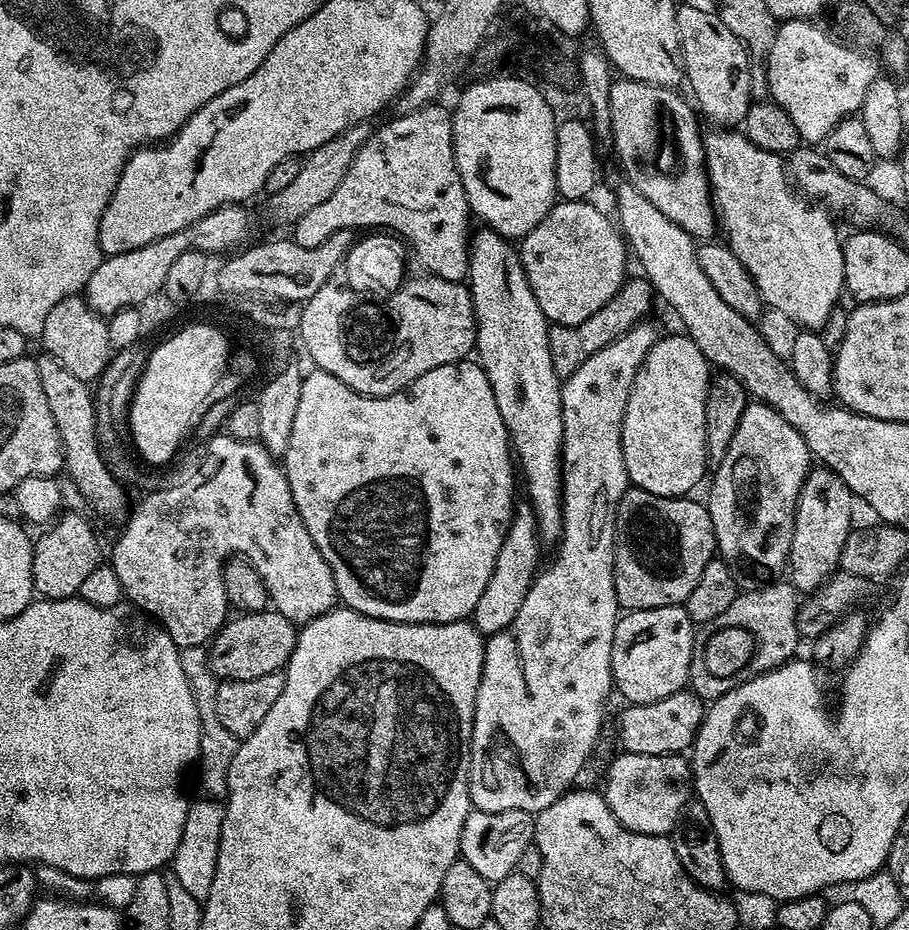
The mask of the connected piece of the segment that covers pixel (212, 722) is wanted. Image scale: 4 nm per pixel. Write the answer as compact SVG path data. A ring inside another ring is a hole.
M190 646L180 649L180 661L182 671L190 682L190 690L194 694L194 702L198 706L200 715L200 755L198 757L198 769L200 768L200 788L205 797L224 798L228 794L228 771L230 762L236 753L238 737L230 734L222 722L218 722L216 713L216 695L221 681L208 668L207 659L196 660L196 655L201 655L201 646Z

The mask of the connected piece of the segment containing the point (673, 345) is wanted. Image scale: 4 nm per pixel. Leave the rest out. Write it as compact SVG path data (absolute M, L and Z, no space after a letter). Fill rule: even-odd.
M686 334L661 335L632 383L622 418L622 454L633 485L659 496L683 496L709 471L706 450L708 359Z

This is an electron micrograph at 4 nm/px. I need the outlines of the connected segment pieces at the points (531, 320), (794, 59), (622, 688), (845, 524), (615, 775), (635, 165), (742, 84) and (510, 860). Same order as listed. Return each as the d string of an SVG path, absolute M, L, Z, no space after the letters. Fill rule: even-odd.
M484 226L481 232L471 237L466 283L472 293L472 309L476 315L475 355L483 368L490 386L494 390L494 402L498 402L498 414L508 427L508 439L512 445L522 484L528 487L527 503L536 515L536 530L545 545L552 546L559 541L560 527L564 524L564 497L562 495L562 378L554 370L550 358L548 329L550 322L538 306L538 298L530 290L530 282L524 273L520 253L513 241L499 236Z
M811 19L783 21L776 29L773 45L766 57L770 100L790 116L801 141L822 142L840 120L859 113L862 98L866 98L870 82L874 82L878 75L878 60L875 55L872 56L863 56L858 49L835 40L826 29L819 28Z
M679 604L651 608L650 610L628 610L616 622L614 646L612 647L612 682L617 693L625 696L628 704L645 704L670 698L670 694L685 691L690 674L690 658L694 650L697 629L688 616L687 607Z
M823 466L813 467L809 471L798 494L794 534L787 562L790 572L792 568L790 583L796 587L797 593L807 594L820 588L839 569L842 546L846 546L846 538L854 531L852 504L853 494L846 482L838 478L838 474Z
M621 751L619 755L613 758L602 787L603 798L614 818L638 834L668 836L680 821L680 813L688 807L694 792L689 761L680 754L663 756Z
M613 79L608 90L612 123L610 144L616 147L616 156L628 175L625 176L627 183L633 184L638 194L654 202L670 222L682 226L682 230L694 238L712 238L718 232L718 217L712 207L702 131L696 125L698 116L693 105L678 93L637 80Z
M683 3L676 10L684 80L692 87L691 99L699 115L703 119L705 116L712 126L732 128L743 125L747 110L754 103L750 96L751 62L743 42L716 16L715 11L707 10Z
M502 810L501 812L471 811L462 826L460 856L482 874L489 882L506 878L516 871L518 857L526 846L534 843L536 821L533 813L526 810Z

